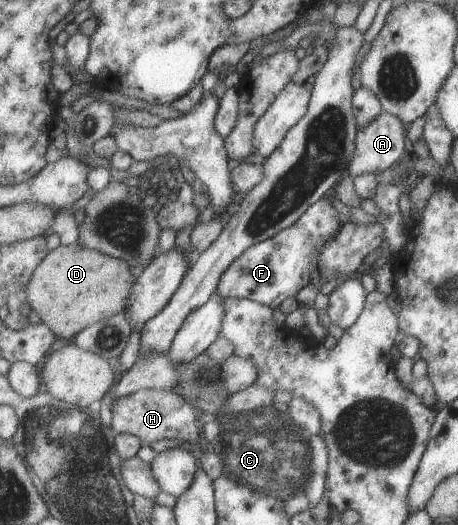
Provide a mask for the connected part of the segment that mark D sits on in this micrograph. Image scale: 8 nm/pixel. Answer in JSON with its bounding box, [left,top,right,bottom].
[28,241,135,343]

